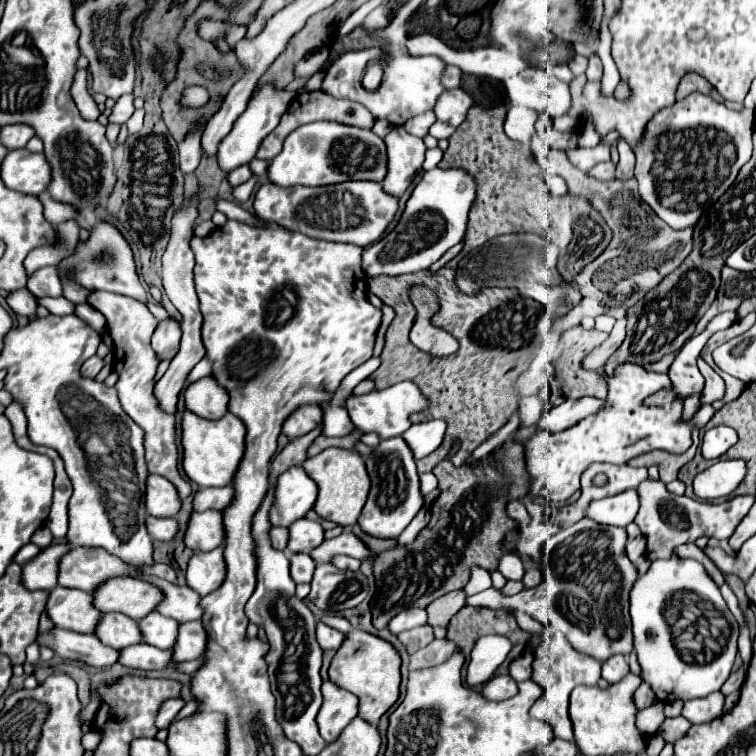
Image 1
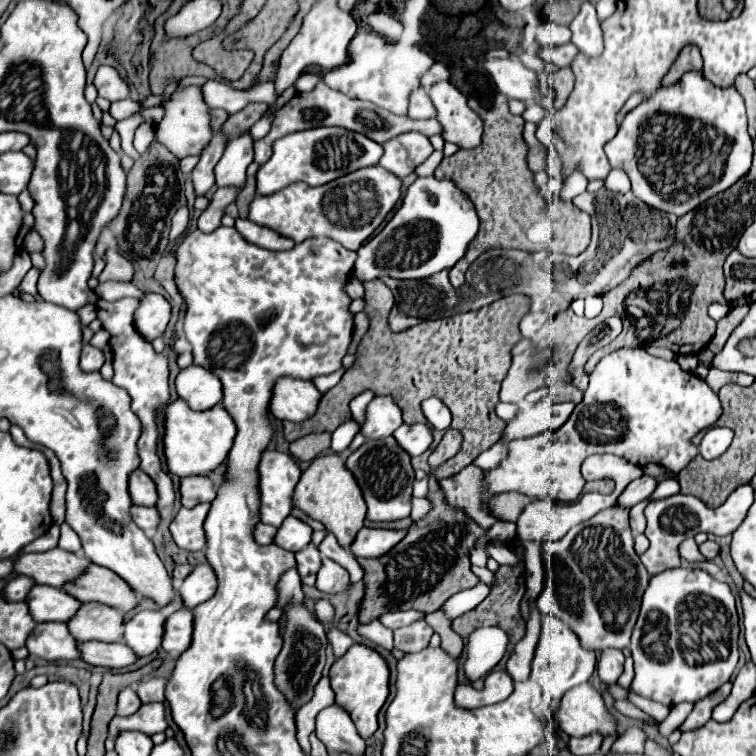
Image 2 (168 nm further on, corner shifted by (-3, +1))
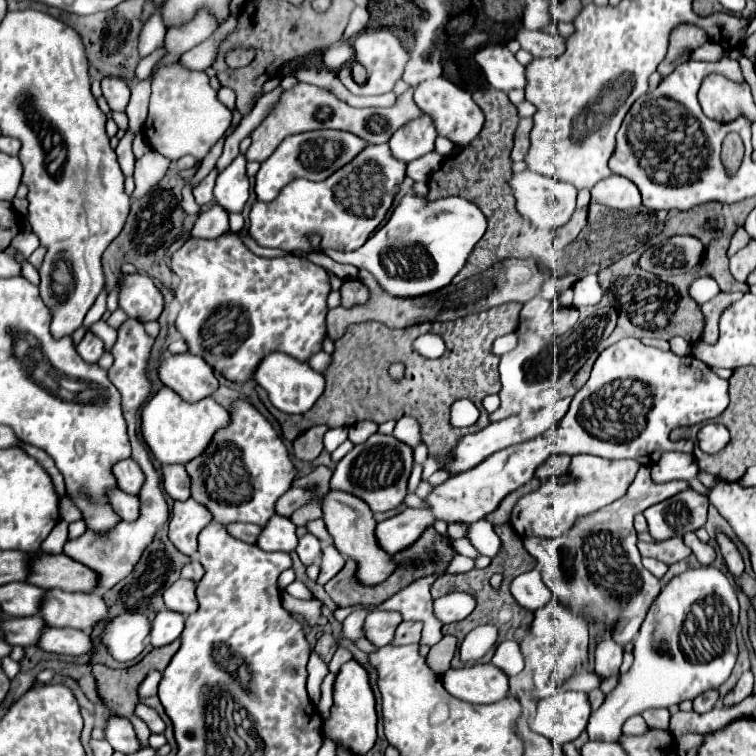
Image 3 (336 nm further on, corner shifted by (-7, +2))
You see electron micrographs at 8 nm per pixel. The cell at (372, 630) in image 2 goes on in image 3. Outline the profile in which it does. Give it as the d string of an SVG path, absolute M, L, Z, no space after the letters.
M356 609L356 611L352 611L352 613L344 619L344 637L348 637L350 641L366 639L366 633L364 633L364 619L366 619L366 615L368 615L366 609Z

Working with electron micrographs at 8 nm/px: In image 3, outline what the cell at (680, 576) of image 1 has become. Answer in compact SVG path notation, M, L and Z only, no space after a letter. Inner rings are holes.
M710 565L690 569L670 579L662 587L658 599L654 599L654 603L650 605L650 611L638 631L638 637L634 639L634 663L630 671L620 675L618 687L606 697L604 705L592 711L590 723L586 727L588 739L618 741L622 733L622 723L628 717L652 707L672 707L686 699L696 699L704 691L718 689L730 677L738 657L734 633L738 625L738 613L722 613L726 611L726 607L736 611L738 599L732 583L720 569ZM718 603L720 609L716 609ZM724 633L728 635L726 649Z

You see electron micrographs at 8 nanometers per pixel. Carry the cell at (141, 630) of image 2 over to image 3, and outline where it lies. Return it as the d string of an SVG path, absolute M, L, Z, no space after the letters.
M124 613L114 617L106 625L102 643L108 645L114 659L132 661L144 651L148 635L150 635L150 621L146 615Z

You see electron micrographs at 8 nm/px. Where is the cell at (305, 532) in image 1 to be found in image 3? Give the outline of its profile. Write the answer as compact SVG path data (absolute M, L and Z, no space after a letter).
M274 515L270 523L260 533L260 539L256 543L264 551L294 551L298 547L298 535L296 525L282 515Z

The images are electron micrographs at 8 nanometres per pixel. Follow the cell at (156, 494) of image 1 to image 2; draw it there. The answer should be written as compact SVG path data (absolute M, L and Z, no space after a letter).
M142 470L130 472L130 476L128 476L128 492L130 492L130 498L132 498L134 504L154 506L154 500L156 500L154 482Z

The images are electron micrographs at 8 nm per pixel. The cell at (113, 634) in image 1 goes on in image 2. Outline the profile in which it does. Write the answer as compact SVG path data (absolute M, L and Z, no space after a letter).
M82 602L78 612L66 622L70 634L84 640L100 640L100 642L118 642L122 640L124 616L120 610L100 604L100 602Z

